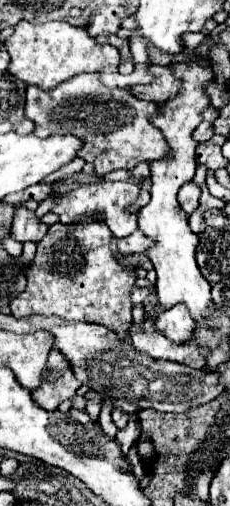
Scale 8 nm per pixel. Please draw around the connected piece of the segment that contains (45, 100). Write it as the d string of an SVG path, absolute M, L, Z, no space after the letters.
M79 74L53 90L27 86L25 116L35 124L33 134L45 138L53 132L73 132L75 136L85 138L79 156L85 162L95 164L95 174L99 176L119 168L131 170L143 160L153 162L169 156L169 146L163 134L151 122L155 112L155 102L139 100L127 90L109 90L99 82L99 74Z

